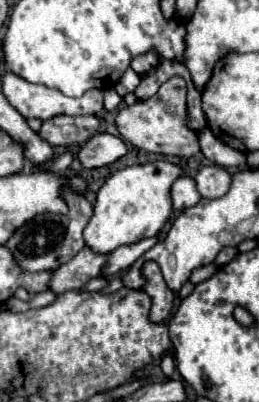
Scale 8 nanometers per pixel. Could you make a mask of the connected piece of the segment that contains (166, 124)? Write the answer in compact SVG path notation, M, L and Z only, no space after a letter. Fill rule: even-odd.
M182 77L168 79L154 97L146 101L136 101L134 105L122 109L116 119L118 131L124 141L132 143L138 149L160 155L180 155L192 157L200 151L198 133L188 123L188 107L186 107L186 83Z

